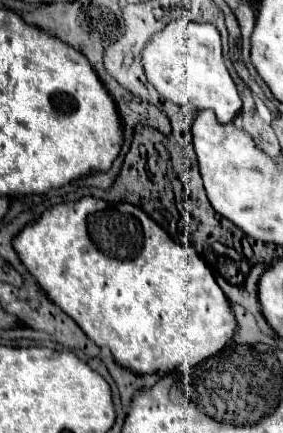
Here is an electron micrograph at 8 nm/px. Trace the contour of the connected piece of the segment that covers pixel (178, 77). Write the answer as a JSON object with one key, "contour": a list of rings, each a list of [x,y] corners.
{"contour":[[[186,19],[170,21],[144,47],[142,65],[148,81],[160,95],[182,107],[210,109],[216,113],[218,123],[230,123],[242,107],[236,85],[224,65],[220,33],[210,23],[194,23]]]}

